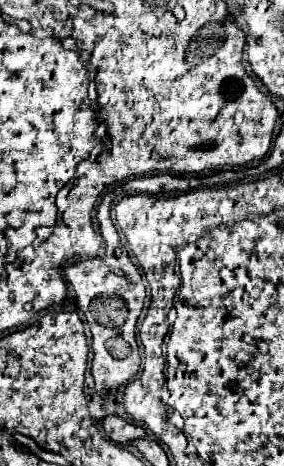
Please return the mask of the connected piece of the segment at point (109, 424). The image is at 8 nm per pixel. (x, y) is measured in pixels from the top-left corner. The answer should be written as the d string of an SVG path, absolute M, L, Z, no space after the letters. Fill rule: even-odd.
M107 416L103 420L103 430L109 440L119 442L119 444L125 444L125 442L131 442L137 438L145 438L145 430L141 426L131 424L121 416Z

